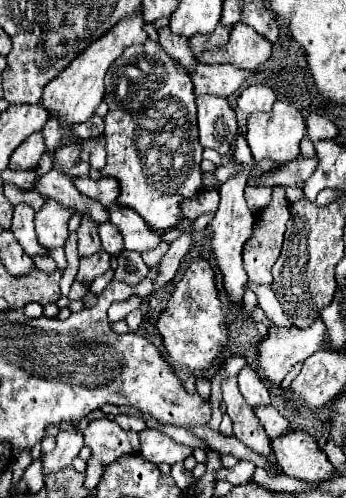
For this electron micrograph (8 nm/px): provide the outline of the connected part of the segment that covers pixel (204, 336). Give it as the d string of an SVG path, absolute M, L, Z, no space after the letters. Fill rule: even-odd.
M200 259L188 267L172 293L168 311L158 319L156 327L164 337L164 347L170 355L170 361L174 365L186 367L188 371L208 369L218 353L224 351L228 329L224 325L224 311L214 283L214 271L208 261Z

